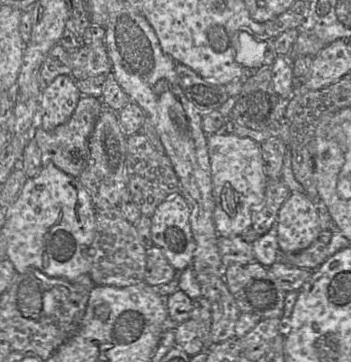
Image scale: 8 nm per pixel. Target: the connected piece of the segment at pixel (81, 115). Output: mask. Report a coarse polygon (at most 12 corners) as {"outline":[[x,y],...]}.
{"outline":[[82,95],[67,122],[33,138],[42,166],[78,179],[104,106]]}

